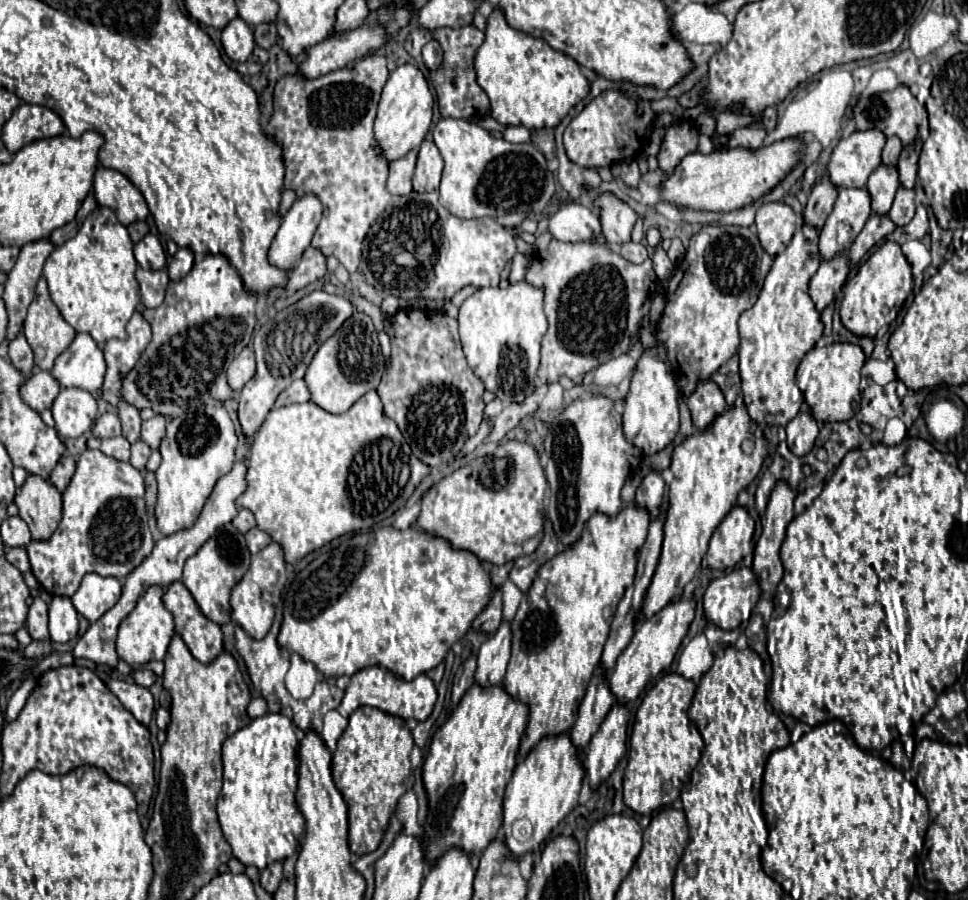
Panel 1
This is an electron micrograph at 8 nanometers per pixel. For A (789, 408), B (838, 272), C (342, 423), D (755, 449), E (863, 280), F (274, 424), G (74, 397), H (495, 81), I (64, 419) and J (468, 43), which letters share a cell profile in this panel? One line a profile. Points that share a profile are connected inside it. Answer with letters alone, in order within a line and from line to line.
A
B
C F
D
E
G I
H
J

